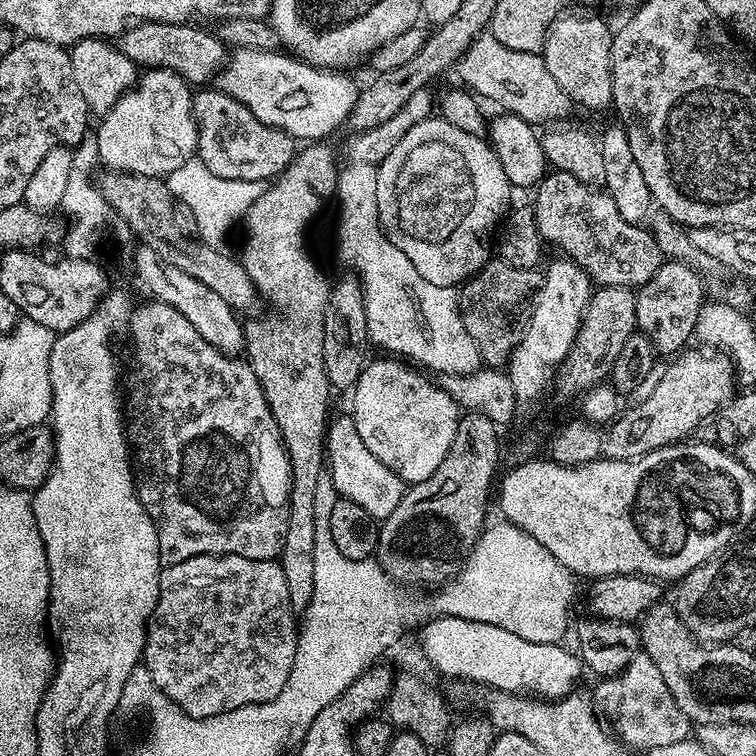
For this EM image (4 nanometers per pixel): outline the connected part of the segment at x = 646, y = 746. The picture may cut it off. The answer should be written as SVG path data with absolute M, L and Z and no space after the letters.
M643 652L636 654L616 676L601 679L592 700L609 729L618 740L631 749L647 752L658 746L670 746L689 737L692 726L680 712L673 695L665 688L658 666Z

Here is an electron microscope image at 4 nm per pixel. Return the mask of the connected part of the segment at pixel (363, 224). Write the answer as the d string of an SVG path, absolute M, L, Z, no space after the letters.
M349 163L347 167L348 169L340 172L340 180L336 184L335 199L340 200L340 233L336 236L336 248L340 251L341 258L353 268L349 269L358 274L360 286L364 289L369 341L375 346L377 344L378 347L385 348L388 351L385 353L407 358L413 365L423 366L429 373L438 372L441 377L470 375L480 370L482 368L480 351L474 338L466 334L457 293L450 288L434 286L434 282L426 282L426 278L422 278L422 274L414 270L414 262L410 262L410 258L406 258L406 254L402 254L402 250L398 250L394 242L384 237L376 205L377 165Z

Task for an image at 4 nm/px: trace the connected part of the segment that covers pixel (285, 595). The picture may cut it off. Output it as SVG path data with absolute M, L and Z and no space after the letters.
M195 556L186 558L186 562L167 565L160 574L160 593L158 602L148 620L148 633L144 635L143 667L148 669L154 686L166 698L170 698L187 716L194 718L210 718L218 714L226 714L230 710L238 710L242 706L270 702L278 694L282 694L282 686L286 686L286 678L290 678L290 670L294 666L296 653L296 637L298 624L294 619L290 606L290 592L286 586L286 574L282 574L282 566L276 560L255 560L241 556Z

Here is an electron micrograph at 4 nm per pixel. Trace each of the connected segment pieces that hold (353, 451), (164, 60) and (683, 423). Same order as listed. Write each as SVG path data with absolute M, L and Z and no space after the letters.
M350 414L333 415L328 421L328 437L326 439L326 471L332 475L337 497L358 502L366 514L370 514L378 522L384 521L394 514L394 506L402 502L406 485L390 466L386 466L366 450L366 442L358 438L358 430L354 418Z
M136 22L125 28L119 36L118 47L122 54L126 54L126 58L133 60L141 69L165 68L187 80L189 85L204 86L220 75L226 59L226 45L219 40L215 31L203 32L196 27L200 26L192 22Z
M708 350L688 351L681 351L667 365L662 382L658 383L646 402L625 407L620 415L603 429L600 441L603 459L633 460L667 444L687 441L691 437L688 435L707 416L708 419L715 417L716 413L732 399L734 365L731 359Z

